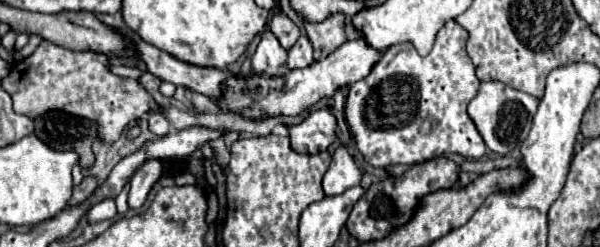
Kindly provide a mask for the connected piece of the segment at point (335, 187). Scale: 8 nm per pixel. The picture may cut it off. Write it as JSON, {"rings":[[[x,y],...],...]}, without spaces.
{"rings":[[[337,148],[333,154],[333,162],[323,178],[323,190],[327,196],[339,196],[345,190],[357,186],[361,182],[361,170],[353,162],[353,156],[347,148]]]}

